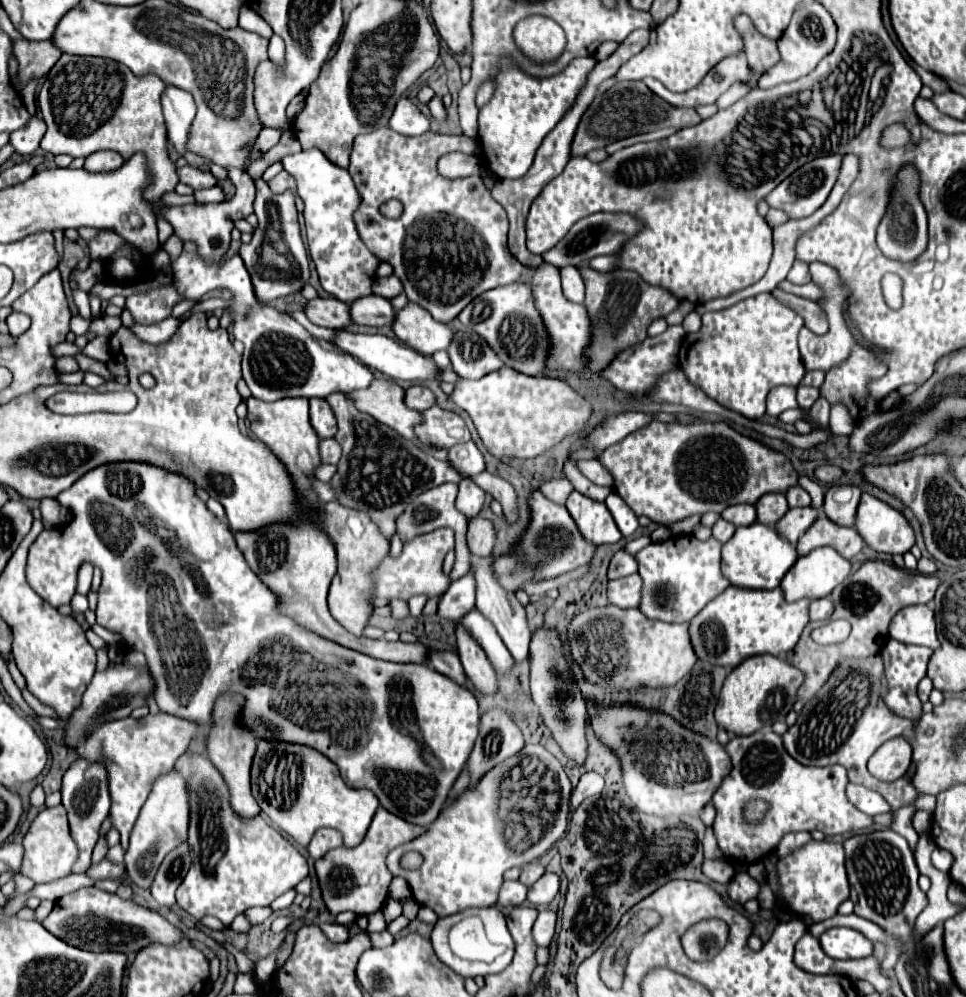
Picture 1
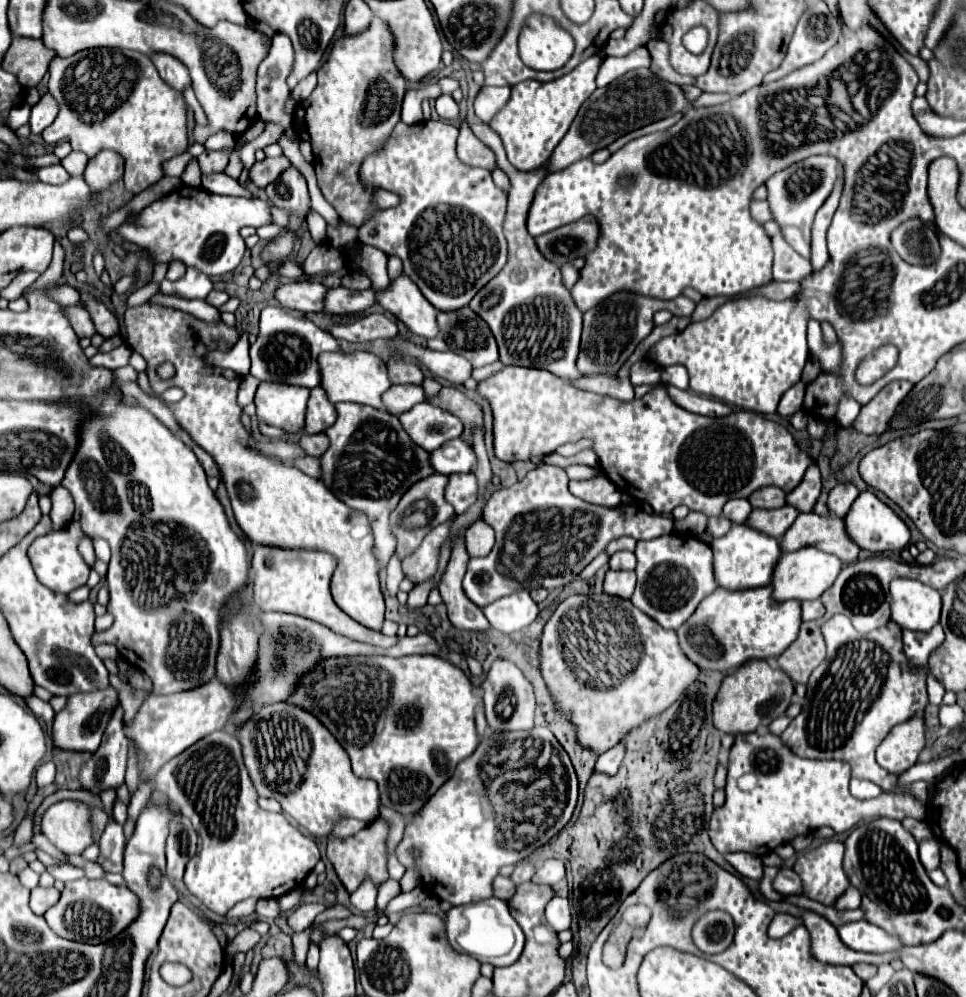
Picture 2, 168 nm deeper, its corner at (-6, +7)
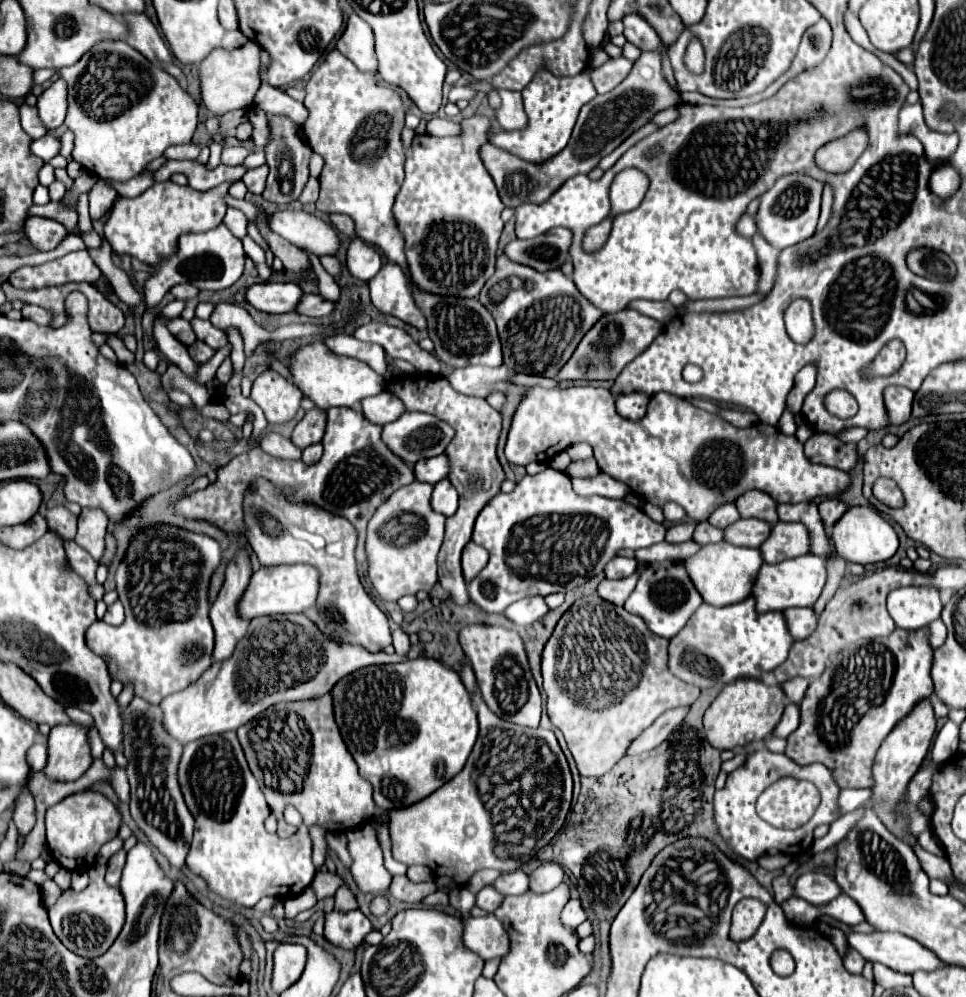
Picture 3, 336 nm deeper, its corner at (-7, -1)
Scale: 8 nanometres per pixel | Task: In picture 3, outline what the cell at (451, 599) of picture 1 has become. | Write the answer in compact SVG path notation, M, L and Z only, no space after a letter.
M545 468L541 474L525 476L513 492L499 492L479 512L473 530L473 542L489 550L489 564L469 582L469 598L485 612L503 612L509 604L527 596L547 596L555 592L569 592L589 578L603 572L605 564L621 548L649 548L665 540L663 524L653 522L641 508L625 500L605 500L599 496L577 496L565 472Z

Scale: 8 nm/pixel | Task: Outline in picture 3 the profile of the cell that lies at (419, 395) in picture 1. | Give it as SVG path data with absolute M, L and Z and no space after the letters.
M381 392L381 396L371 396L369 400L363 400L361 410L373 424L381 426L397 420L401 414L407 412L405 404L391 392Z

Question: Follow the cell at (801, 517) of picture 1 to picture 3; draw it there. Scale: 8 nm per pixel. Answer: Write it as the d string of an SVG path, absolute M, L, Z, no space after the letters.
M741 518L737 524L731 524L725 528L725 540L739 546L753 546L759 548L771 532L773 524L759 520L759 518Z

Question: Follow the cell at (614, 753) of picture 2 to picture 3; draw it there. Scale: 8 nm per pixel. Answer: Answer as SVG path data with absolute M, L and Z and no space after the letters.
M673 708L669 712L665 712L663 716L659 716L639 738L635 738L631 742L631 746L627 748L627 756L635 756L637 752L649 752L653 750L659 742L663 742L665 738L669 738L669 734L673 732L675 726L681 724L681 720L685 718L687 708Z

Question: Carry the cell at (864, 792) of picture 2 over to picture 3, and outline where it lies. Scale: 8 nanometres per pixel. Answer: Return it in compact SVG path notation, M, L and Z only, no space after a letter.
M843 790L839 796L841 814L847 814L847 812L863 806L871 796L873 796L871 790Z

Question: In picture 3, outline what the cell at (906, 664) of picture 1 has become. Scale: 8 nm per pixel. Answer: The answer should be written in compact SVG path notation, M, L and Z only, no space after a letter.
M935 620L933 624L929 624L929 644L933 650L945 642L945 634L947 634L947 630L945 630L943 620Z

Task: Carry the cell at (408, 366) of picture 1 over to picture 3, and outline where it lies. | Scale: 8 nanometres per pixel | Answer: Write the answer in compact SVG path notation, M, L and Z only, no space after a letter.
M465 366L465 368L451 370L451 374L447 374L445 378L449 380L449 384L457 392L485 398L493 390L505 392L505 388L509 386L507 378L513 376L513 374L515 372L509 372L509 368L505 368L505 366L499 366L499 368Z

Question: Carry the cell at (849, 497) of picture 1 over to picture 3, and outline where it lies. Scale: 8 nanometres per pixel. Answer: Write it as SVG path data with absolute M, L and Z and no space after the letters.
M829 498L829 500L823 500L819 504L819 514L821 514L827 530L831 530L845 512L847 512L847 504L843 500L837 500L837 498Z

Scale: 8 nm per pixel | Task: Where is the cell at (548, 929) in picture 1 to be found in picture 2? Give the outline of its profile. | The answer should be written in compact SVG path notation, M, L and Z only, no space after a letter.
M564 896L552 898L552 900L548 902L548 906L546 906L546 920L548 920L548 924L550 924L556 932L570 928L570 924L572 924L570 900L564 898Z

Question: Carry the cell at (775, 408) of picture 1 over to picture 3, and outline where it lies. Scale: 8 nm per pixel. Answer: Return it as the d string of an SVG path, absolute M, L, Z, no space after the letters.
M785 410L777 426L779 426L779 430L781 430L783 434L795 434L795 428L797 428L797 426L795 426L795 414L793 414L791 410Z

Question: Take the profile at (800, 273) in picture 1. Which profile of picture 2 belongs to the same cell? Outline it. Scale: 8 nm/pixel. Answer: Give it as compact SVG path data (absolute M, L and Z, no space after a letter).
M810 156L802 162L796 162L776 172L766 182L768 204L772 206L772 218L780 226L782 236L786 236L788 244L804 258L810 258L810 228L814 214L832 192L836 176L838 176L838 160L834 160L832 156Z

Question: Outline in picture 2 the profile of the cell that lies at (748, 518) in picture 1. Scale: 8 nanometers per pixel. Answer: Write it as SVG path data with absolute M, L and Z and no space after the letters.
M734 498L734 500L728 500L724 504L722 516L726 516L728 520L732 520L736 524L742 524L748 518L750 512L752 512L752 506L750 506L750 502L746 498Z

